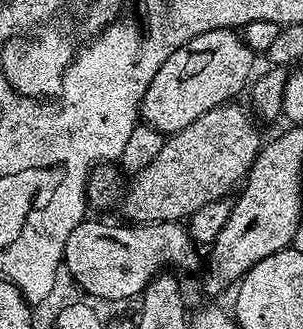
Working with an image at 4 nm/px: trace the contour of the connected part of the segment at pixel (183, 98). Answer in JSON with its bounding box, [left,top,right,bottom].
[140,28,255,134]

